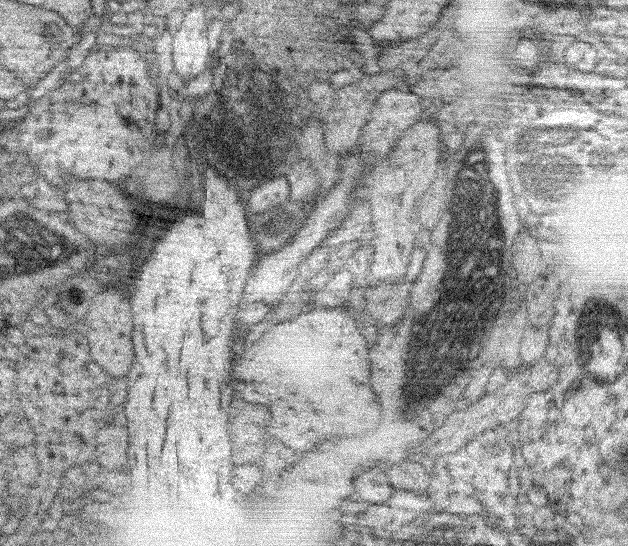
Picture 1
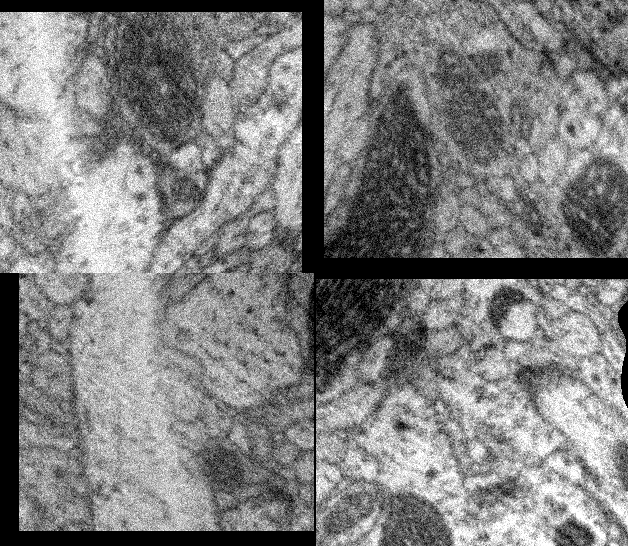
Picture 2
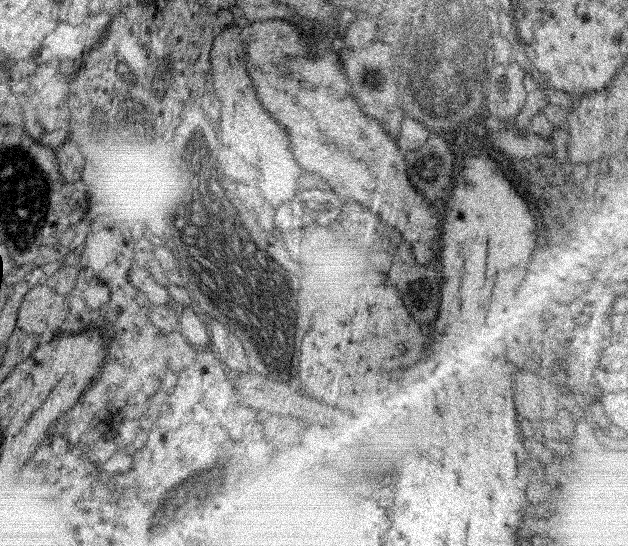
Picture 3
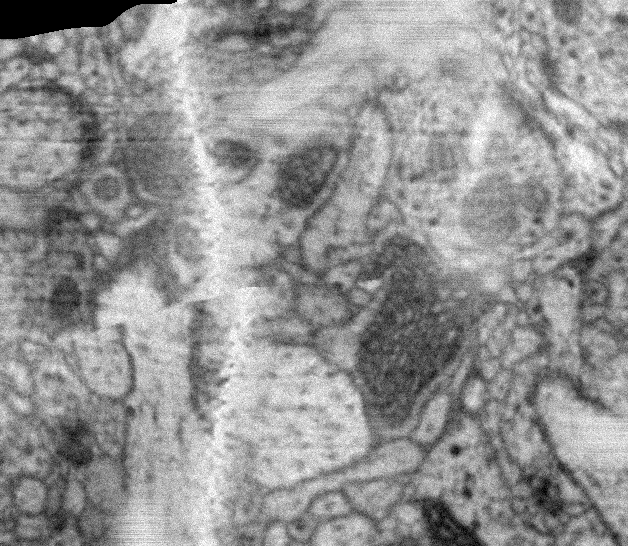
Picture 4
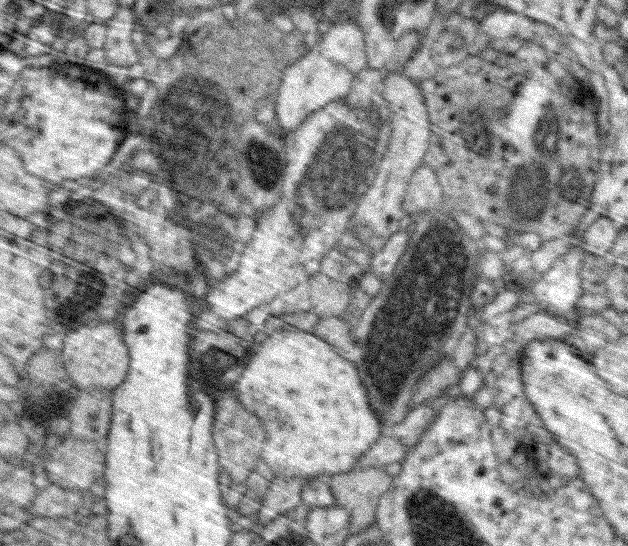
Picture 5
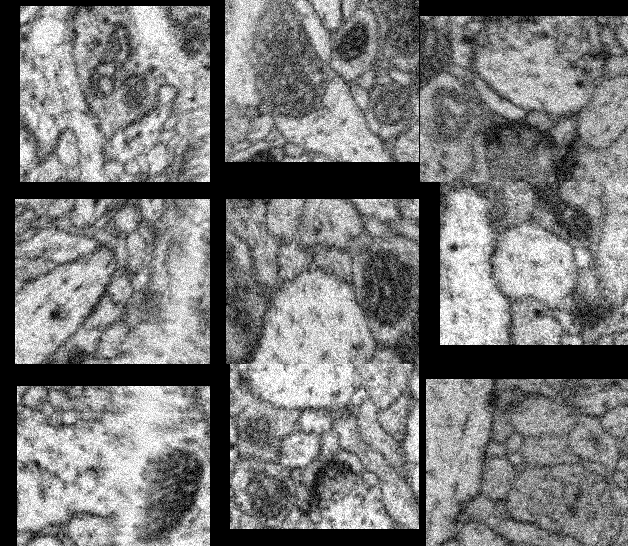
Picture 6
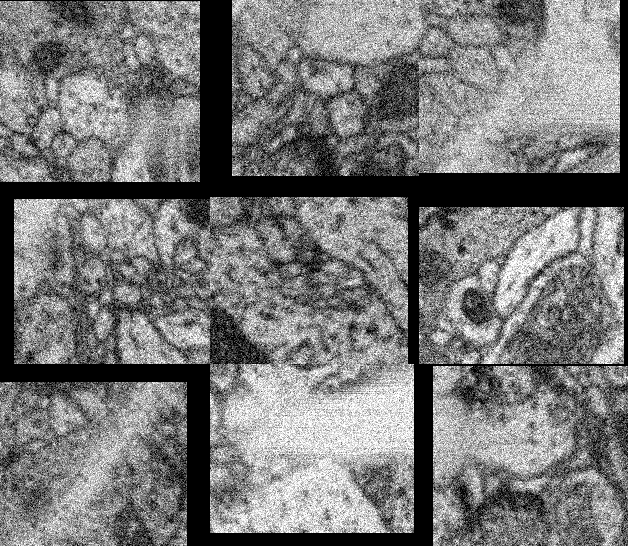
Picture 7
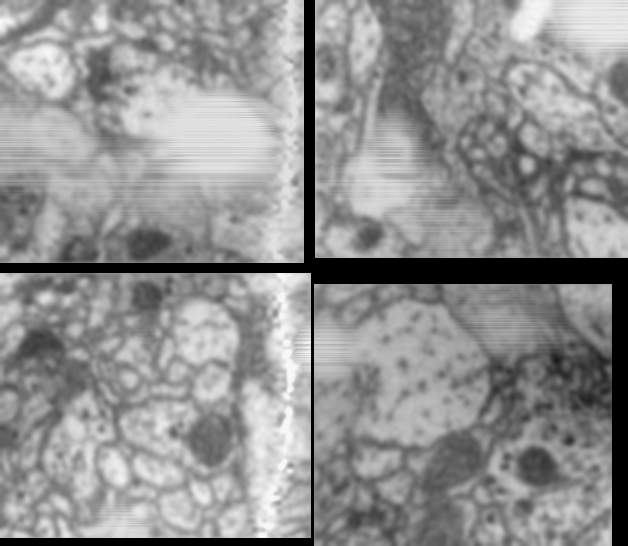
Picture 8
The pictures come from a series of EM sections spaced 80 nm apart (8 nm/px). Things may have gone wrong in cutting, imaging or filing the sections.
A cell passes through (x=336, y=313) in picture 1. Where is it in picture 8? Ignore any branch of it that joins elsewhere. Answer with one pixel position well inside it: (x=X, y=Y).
(x=429, y=377)

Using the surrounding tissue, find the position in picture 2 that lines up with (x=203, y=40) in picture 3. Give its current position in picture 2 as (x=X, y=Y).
(x=397, y=21)

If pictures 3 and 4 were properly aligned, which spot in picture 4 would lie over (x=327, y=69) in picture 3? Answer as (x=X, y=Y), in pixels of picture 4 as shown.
(x=274, y=154)

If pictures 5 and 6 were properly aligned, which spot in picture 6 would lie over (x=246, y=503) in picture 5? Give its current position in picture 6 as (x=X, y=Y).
(x=375, y=433)

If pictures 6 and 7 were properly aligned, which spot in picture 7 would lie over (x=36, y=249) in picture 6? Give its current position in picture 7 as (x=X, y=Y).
(x=200, y=335)

